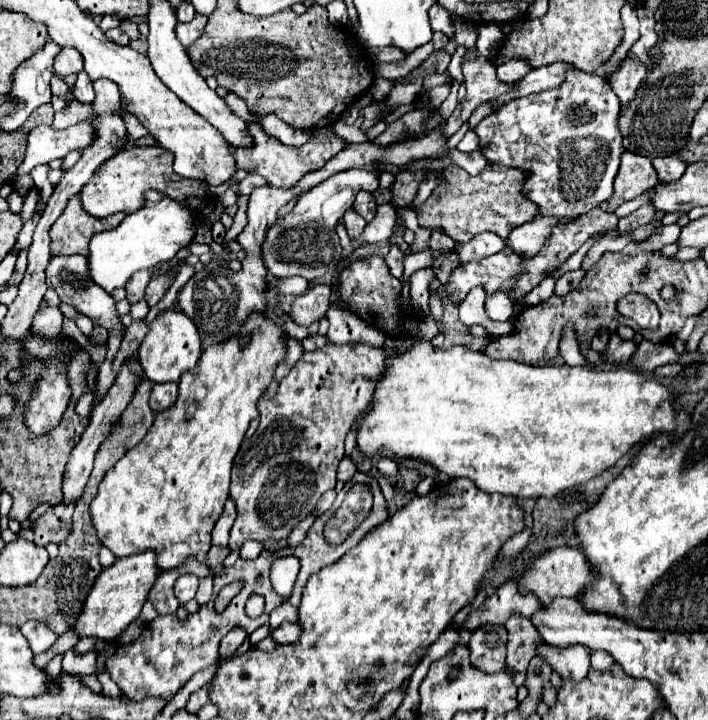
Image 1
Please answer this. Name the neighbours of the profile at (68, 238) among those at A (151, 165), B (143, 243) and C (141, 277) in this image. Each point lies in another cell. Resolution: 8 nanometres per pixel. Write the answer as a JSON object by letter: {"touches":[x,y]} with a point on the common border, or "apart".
{"A":{"touches":[94,215]},"B":{"touches":[100,232]},"C":"apart"}

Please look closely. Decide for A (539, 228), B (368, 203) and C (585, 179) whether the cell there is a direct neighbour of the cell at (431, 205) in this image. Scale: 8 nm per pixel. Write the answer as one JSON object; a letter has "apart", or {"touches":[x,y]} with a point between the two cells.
{"A":{"touches":[519,225]},"B":"apart","C":{"touches":[522,183]}}

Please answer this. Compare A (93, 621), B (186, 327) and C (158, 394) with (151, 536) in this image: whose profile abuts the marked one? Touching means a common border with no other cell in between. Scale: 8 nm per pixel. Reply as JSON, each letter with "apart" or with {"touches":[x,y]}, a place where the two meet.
{"A":{"touches":[142,552]},"B":{"touches":[190,369]},"C":{"touches":[173,403]}}

